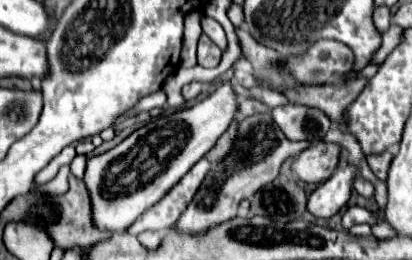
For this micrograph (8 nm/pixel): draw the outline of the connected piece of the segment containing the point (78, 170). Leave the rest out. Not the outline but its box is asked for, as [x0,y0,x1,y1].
[70,155,86,179]

